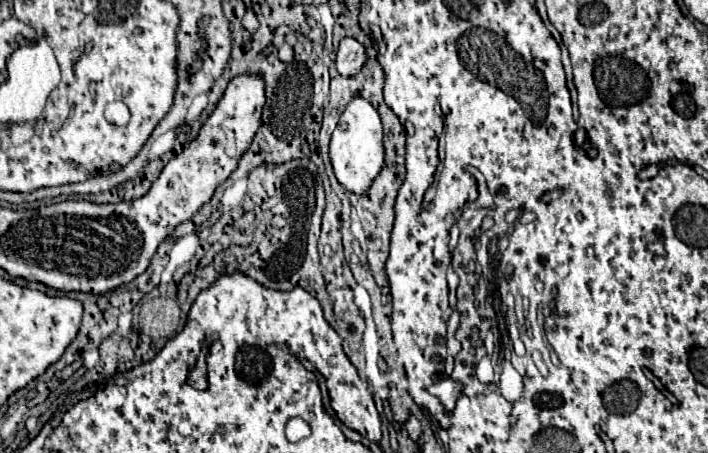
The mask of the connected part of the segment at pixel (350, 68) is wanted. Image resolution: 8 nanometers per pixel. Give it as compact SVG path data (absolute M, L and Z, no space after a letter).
M343 38L337 50L337 70L341 76L355 76L367 60L365 46L355 38Z

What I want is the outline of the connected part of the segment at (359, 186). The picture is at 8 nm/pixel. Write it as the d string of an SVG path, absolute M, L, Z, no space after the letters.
M355 98L349 102L345 112L341 114L339 126L335 128L331 136L331 148L329 148L333 172L337 180L347 188L347 192L365 194L371 186L373 178L383 168L383 126L377 110L365 102L363 98Z

